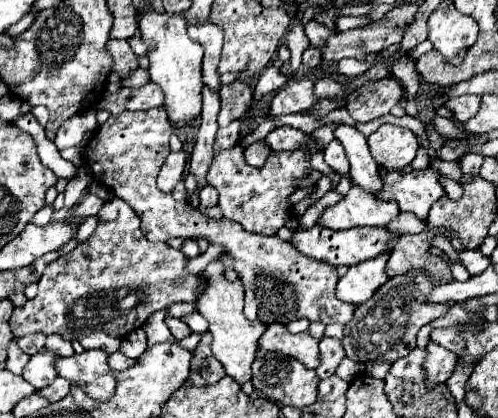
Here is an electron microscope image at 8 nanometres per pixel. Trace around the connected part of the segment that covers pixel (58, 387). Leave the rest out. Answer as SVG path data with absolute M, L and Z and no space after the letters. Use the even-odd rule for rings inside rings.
M56 377L56 381L52 383L52 385L48 385L48 387L44 387L44 389L40 389L38 391L38 395L42 395L42 397L46 397L48 401L60 401L60 399L64 399L66 395L68 395L68 391L70 391L70 383L66 381L66 379L62 379L62 377Z

